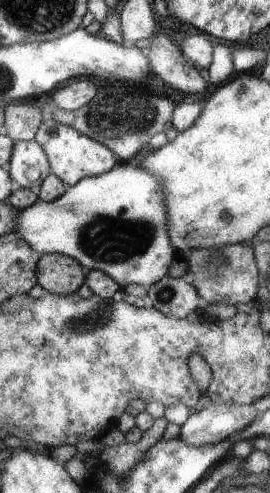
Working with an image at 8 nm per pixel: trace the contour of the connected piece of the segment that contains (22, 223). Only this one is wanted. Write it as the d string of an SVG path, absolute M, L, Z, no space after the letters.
M135 162L118 164L102 175L81 179L50 203L39 199L33 206L18 211L17 220L16 232L41 255L57 253L74 257L85 268L104 272L121 288L129 284L151 287L159 283L167 276L169 266L178 255L168 232L164 182Z

